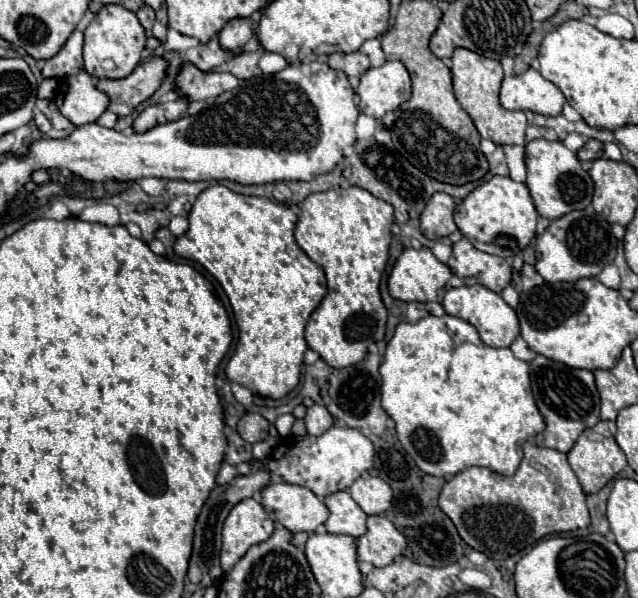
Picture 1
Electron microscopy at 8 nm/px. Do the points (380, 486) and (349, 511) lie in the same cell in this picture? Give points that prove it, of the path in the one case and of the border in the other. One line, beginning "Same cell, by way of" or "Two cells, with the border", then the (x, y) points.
Two cells, with the border (346, 489), (352, 496), (352, 499), (360, 506), (360, 509), (369, 516)

